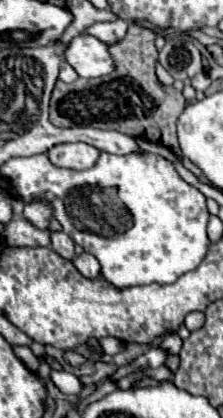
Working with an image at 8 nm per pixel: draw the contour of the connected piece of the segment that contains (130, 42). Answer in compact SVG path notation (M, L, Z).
M130 25L124 39L106 45L108 53L114 59L114 71L110 75L98 79L76 79L74 83L56 81L50 99L50 121L56 127L78 127L78 125L92 125L98 129L114 129L134 139L148 139L152 143L168 147L182 165L192 171L198 179L202 179L202 171L178 149L176 139L176 121L180 113L186 109L186 99L174 87L166 87L156 77L156 33L150 29Z

